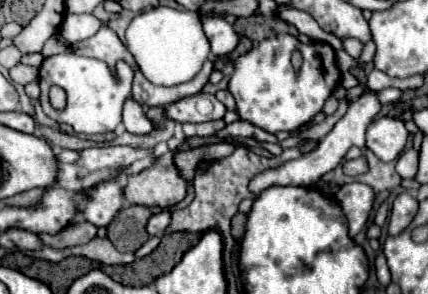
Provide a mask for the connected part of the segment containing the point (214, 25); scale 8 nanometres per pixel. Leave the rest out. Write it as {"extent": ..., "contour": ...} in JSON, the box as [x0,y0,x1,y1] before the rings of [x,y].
{"extent":[203,16,239,56],"contour":[[[213,16],[203,20],[203,30],[211,42],[211,52],[215,56],[227,56],[239,44],[239,34],[235,28],[221,16]]]}

